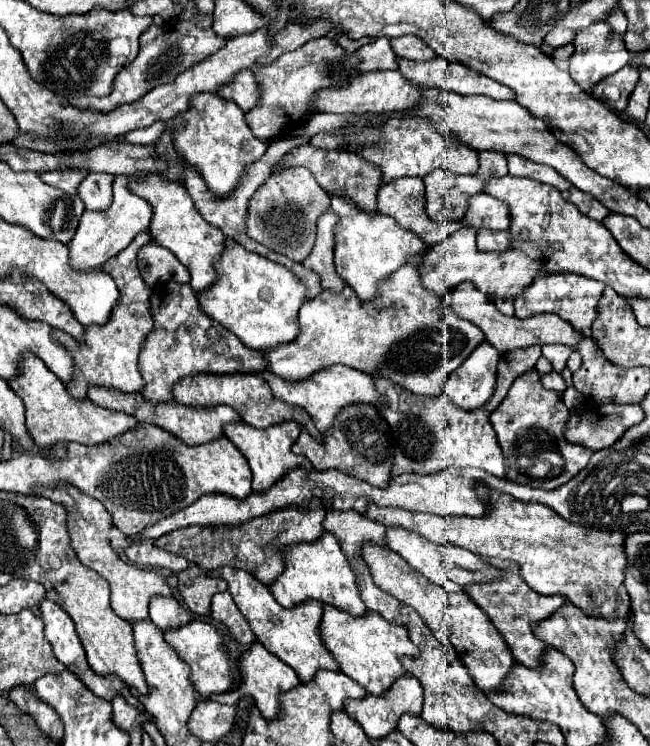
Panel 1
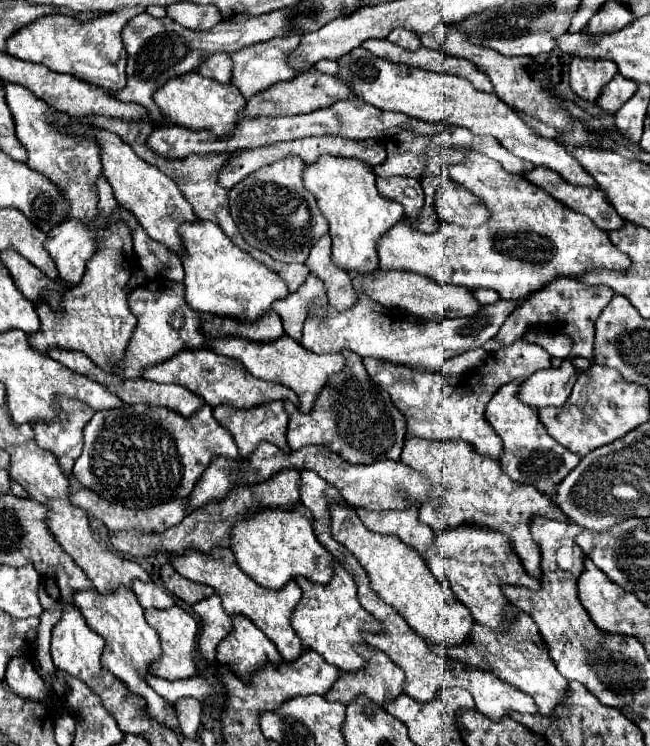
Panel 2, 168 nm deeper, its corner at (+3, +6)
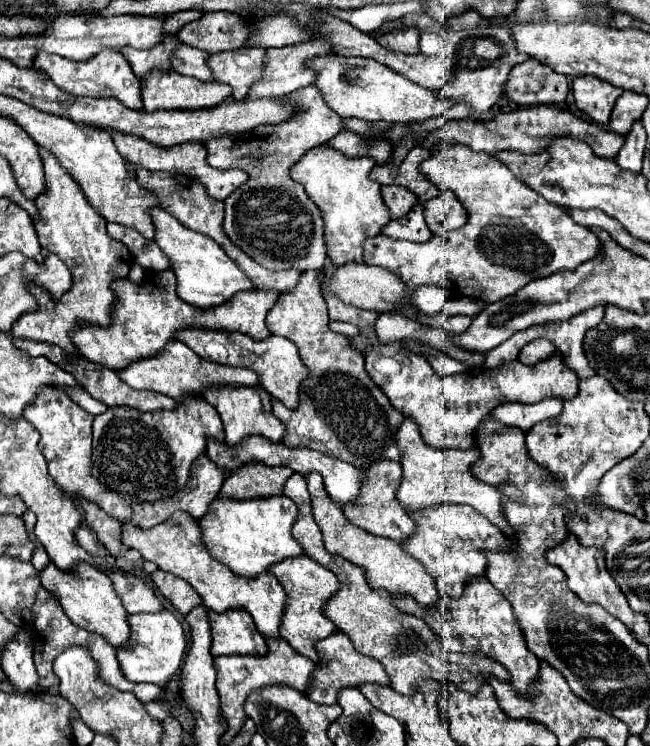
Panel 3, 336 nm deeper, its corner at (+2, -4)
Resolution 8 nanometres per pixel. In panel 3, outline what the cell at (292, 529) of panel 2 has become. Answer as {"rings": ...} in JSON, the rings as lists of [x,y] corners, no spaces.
{"rings":[[[273,495],[273,497],[257,497],[257,499],[225,499],[225,497],[215,497],[207,509],[207,513],[197,521],[201,529],[201,541],[211,551],[211,555],[227,565],[233,573],[241,577],[257,577],[259,573],[267,573],[273,563],[279,563],[287,557],[297,557],[303,555],[301,545],[293,539],[291,527],[297,519],[297,507],[291,499]]]}

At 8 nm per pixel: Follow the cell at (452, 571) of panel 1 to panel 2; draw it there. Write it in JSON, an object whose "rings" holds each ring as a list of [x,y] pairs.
{"rings":[[[356,509],[360,521],[376,533],[396,535],[402,543],[412,547],[422,559],[426,559],[426,551],[434,545],[434,533],[428,525],[418,521],[418,509],[388,509],[388,511],[366,511]]]}

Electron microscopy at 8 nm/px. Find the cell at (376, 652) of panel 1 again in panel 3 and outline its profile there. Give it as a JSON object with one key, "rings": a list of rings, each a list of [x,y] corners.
{"rings":[[[299,555],[293,559],[285,559],[281,563],[275,563],[273,567],[269,567],[269,573],[273,573],[277,577],[277,581],[283,585],[283,589],[287,593],[285,611],[283,611],[283,619],[279,625],[279,635],[283,639],[287,639],[287,643],[297,653],[301,653],[307,659],[311,659],[313,663],[317,663],[319,655],[315,651],[315,643],[337,631],[337,627],[323,615],[325,601],[331,599],[331,595],[335,595],[339,589],[337,577],[307,555]]]}

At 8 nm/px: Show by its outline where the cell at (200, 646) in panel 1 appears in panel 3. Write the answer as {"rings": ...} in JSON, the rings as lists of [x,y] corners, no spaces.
{"rings":[[[167,609],[157,611],[157,613],[127,615],[127,619],[129,619],[129,629],[131,629],[129,645],[115,649],[123,675],[133,683],[153,683],[153,685],[163,687],[173,675],[179,673],[181,657],[185,655],[187,641],[185,641],[185,631],[181,623]]]}

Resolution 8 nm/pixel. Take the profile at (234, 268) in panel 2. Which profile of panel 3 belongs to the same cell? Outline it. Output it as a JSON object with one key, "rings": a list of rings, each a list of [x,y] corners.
{"rings":[[[153,207],[151,219],[155,225],[155,243],[169,257],[173,273],[177,275],[177,295],[199,309],[217,307],[231,299],[231,293],[251,289],[251,279],[227,257],[227,253],[207,235],[195,233],[193,229],[181,225],[173,215],[161,207]]]}

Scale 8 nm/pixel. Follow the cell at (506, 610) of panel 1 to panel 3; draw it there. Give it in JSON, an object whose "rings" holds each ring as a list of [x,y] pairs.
{"rings":[[[443,503],[433,505],[427,509],[419,509],[409,513],[415,521],[415,535],[405,539],[401,547],[415,557],[425,571],[435,579],[439,595],[457,597],[463,593],[465,581],[469,575],[483,575],[487,567],[485,551],[507,551],[509,539],[501,533],[499,527],[489,523],[489,519],[481,517],[473,507],[469,505],[457,505],[457,503]]]}

